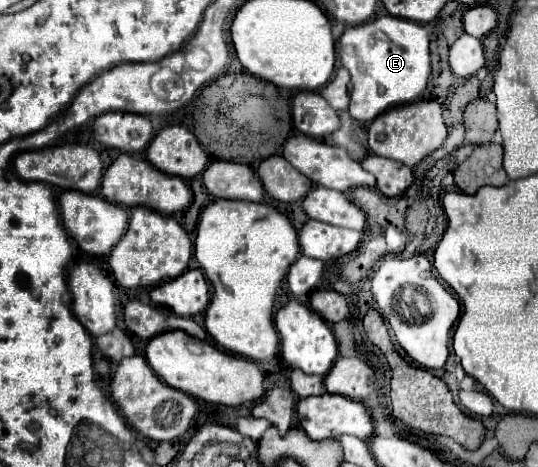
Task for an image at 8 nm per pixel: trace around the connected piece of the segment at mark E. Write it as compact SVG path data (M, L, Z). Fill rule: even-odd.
M380 16L368 24L346 28L338 40L338 56L350 72L350 116L360 122L372 122L390 106L418 100L430 78L428 44L430 36L422 24L394 16Z

